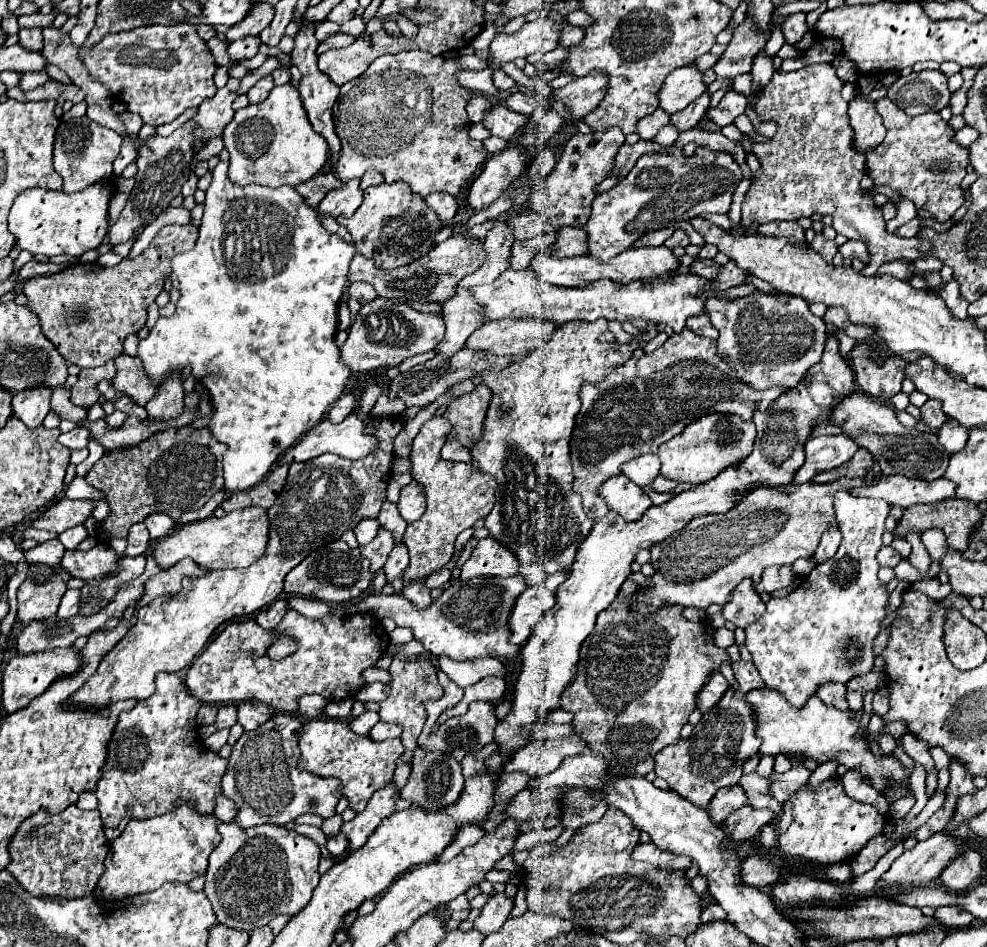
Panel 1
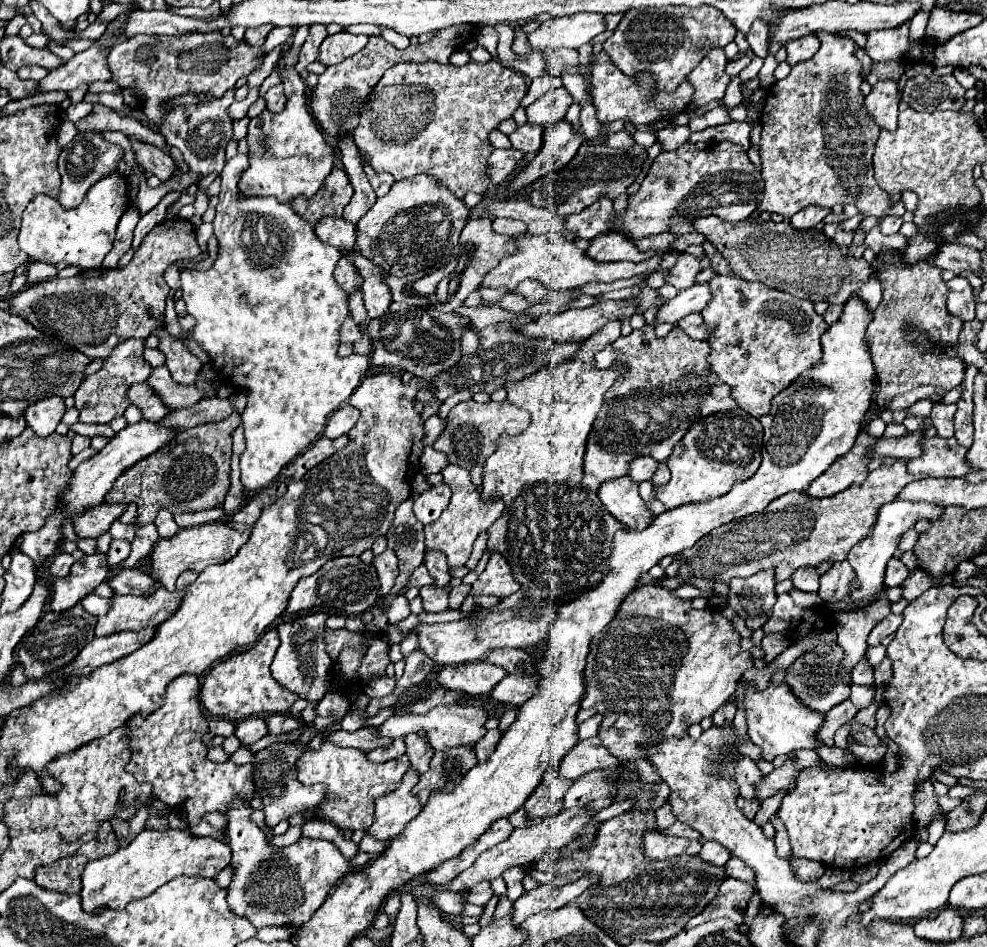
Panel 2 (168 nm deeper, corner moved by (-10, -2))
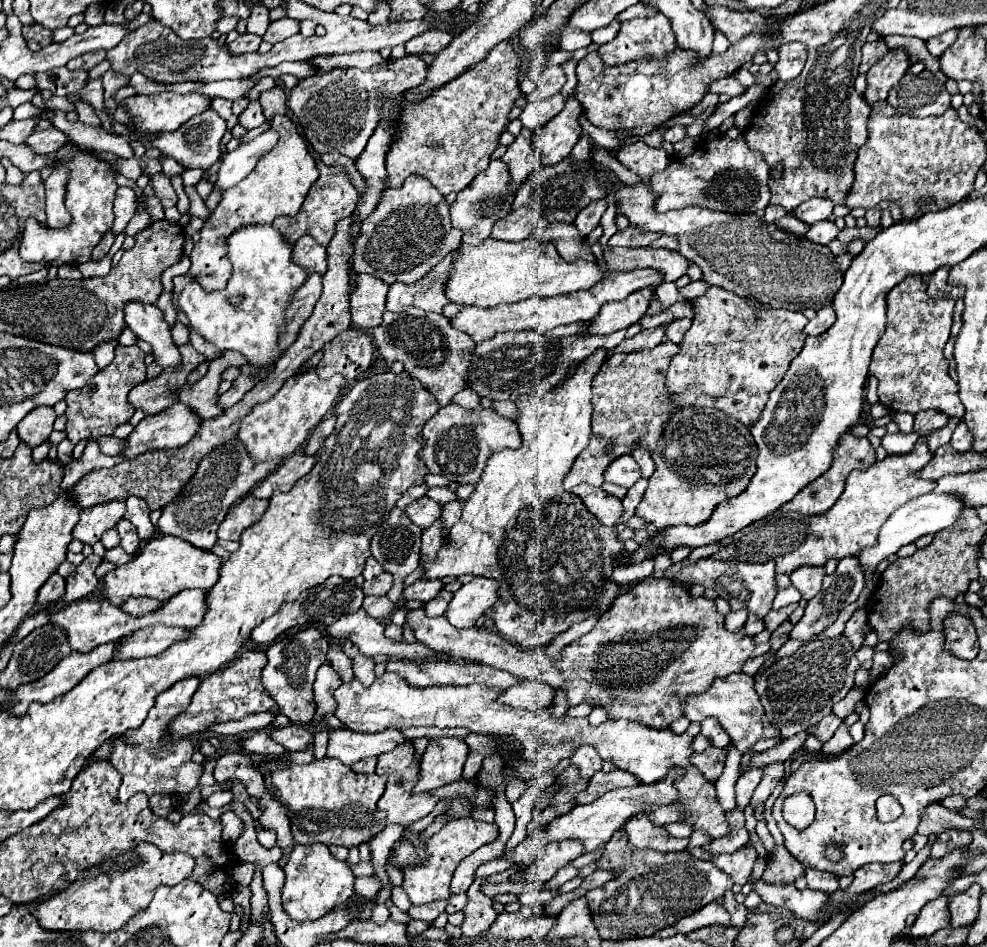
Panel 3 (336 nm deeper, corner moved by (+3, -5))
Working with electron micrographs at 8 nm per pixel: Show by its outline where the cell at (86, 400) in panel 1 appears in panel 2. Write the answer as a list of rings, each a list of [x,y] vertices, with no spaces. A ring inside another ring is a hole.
[[[129,339],[129,341],[121,341],[109,361],[103,363],[103,367],[87,377],[81,387],[77,389],[75,393],[75,407],[79,409],[79,421],[83,423],[109,423],[113,417],[119,417],[123,415],[123,411],[129,407],[129,401],[127,401],[127,389],[133,385],[133,383],[141,383],[149,377],[151,373],[151,365],[143,359],[143,341],[137,341],[137,339]]]

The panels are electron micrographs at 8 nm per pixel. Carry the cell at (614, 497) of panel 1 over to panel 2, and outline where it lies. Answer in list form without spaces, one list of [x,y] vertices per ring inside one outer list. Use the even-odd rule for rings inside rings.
[[[627,475],[605,481],[599,487],[599,499],[617,521],[635,531],[643,531],[653,521],[653,513],[641,499],[637,483]]]

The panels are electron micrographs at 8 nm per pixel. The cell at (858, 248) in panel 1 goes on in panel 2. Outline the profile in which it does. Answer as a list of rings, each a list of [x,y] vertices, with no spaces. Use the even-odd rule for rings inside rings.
[[[881,249],[877,253],[877,261],[879,261],[879,277],[885,285],[885,297],[883,297],[883,303],[879,305],[879,309],[875,311],[873,315],[873,321],[869,323],[867,327],[867,347],[869,347],[869,353],[871,353],[871,361],[873,361],[873,367],[877,371],[877,405],[881,409],[887,409],[887,403],[891,399],[895,399],[897,395],[903,395],[919,385],[937,385],[945,391],[953,389],[955,385],[959,385],[963,381],[963,373],[965,373],[965,365],[961,365],[959,359],[949,359],[949,357],[943,357],[943,347],[956,345],[958,341],[959,331],[963,327],[963,321],[959,321],[957,317],[953,317],[947,310],[947,295],[949,295],[949,287],[945,285],[943,277],[941,277],[941,269],[939,267],[933,267],[925,261],[919,261],[919,263],[913,263],[913,265],[907,265],[907,263],[901,263],[901,257],[897,255],[895,249]],[[909,325],[915,325],[915,329],[919,329],[923,335],[927,335],[933,343],[941,345],[941,352],[936,351],[923,351],[923,349],[917,349],[913,345],[913,339],[915,335],[909,335],[905,337],[905,329]]]

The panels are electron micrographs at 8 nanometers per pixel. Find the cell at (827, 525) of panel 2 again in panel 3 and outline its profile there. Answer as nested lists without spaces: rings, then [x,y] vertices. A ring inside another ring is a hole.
[[[918,440],[916,448],[904,456],[886,456],[874,462],[866,470],[852,470],[846,480],[846,488],[838,502],[822,516],[802,516],[796,512],[776,512],[772,518],[758,520],[748,528],[724,538],[724,550],[714,554],[718,560],[752,560],[752,562],[776,562],[776,572],[792,574],[800,566],[824,566],[830,558],[856,556],[864,548],[878,542],[878,530],[884,520],[908,500],[934,490],[934,482],[920,480],[916,472],[932,460],[926,440]]]

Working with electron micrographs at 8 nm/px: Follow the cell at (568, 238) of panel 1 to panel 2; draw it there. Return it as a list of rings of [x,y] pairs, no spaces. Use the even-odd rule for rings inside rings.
[[[605,233],[597,239],[589,241],[589,247],[585,251],[595,261],[643,261],[653,255],[661,255],[663,251],[639,251],[631,241],[627,241],[621,233]]]

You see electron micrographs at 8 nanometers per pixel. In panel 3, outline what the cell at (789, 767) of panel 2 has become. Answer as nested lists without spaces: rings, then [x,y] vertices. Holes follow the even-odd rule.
[[[748,770],[738,778],[738,782],[736,782],[736,804],[740,808],[744,808],[750,802],[752,792],[758,786],[760,778],[762,778],[762,770]]]

